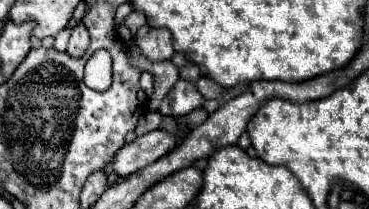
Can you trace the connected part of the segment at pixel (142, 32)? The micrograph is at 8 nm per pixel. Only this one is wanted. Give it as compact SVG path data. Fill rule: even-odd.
M143 25L137 31L137 47L149 61L165 61L173 55L171 31L165 27Z

